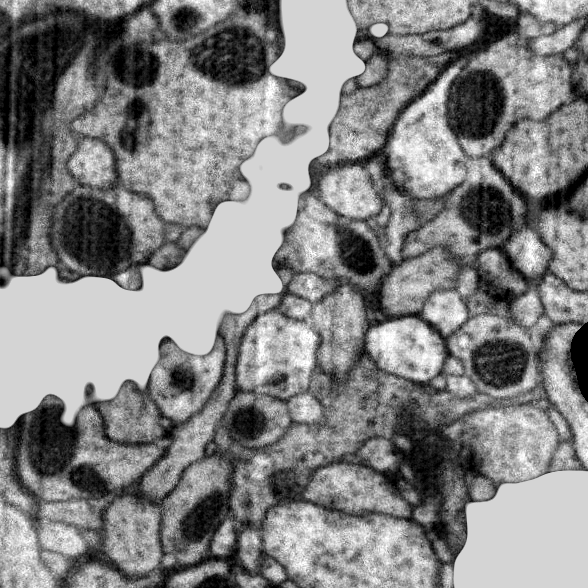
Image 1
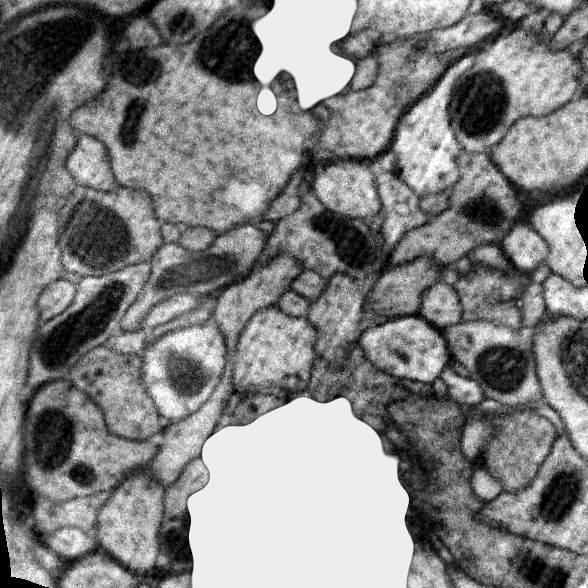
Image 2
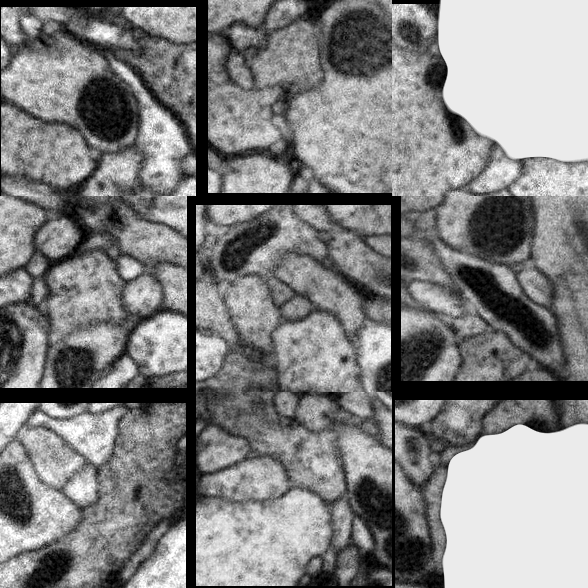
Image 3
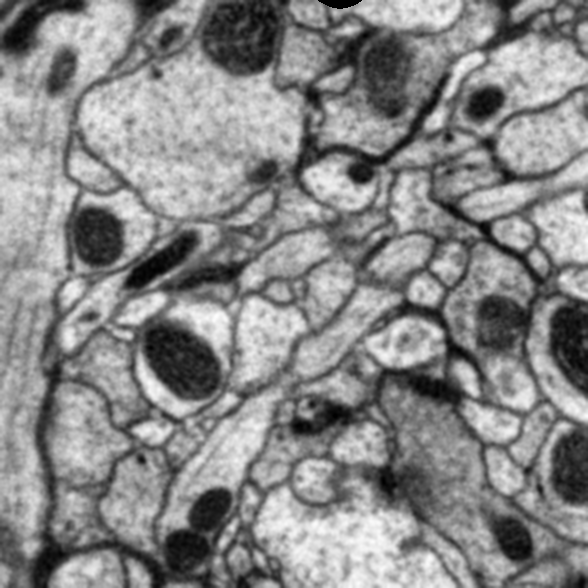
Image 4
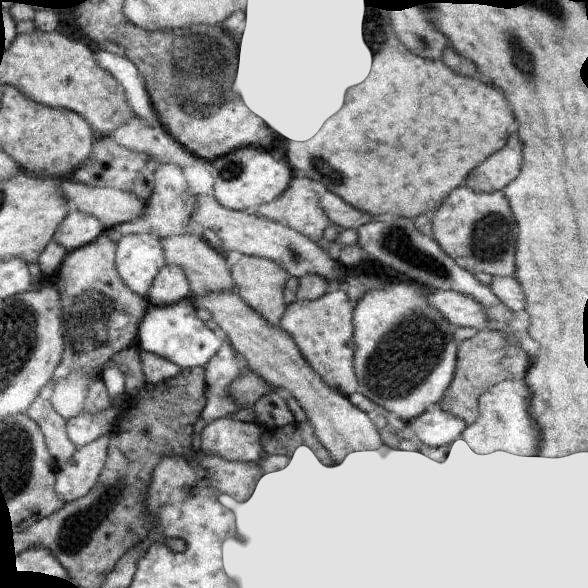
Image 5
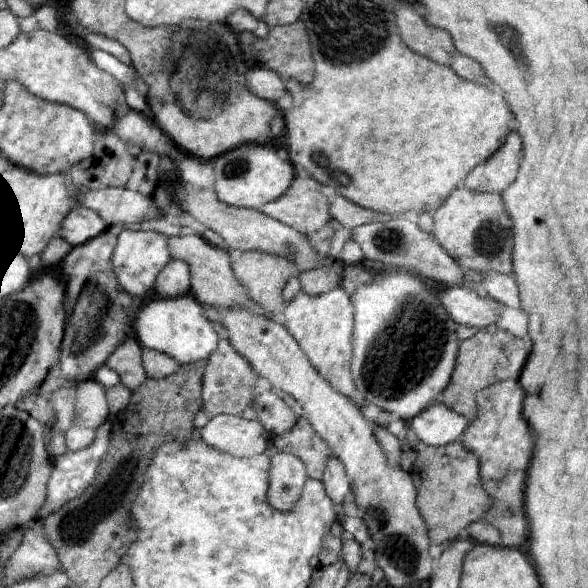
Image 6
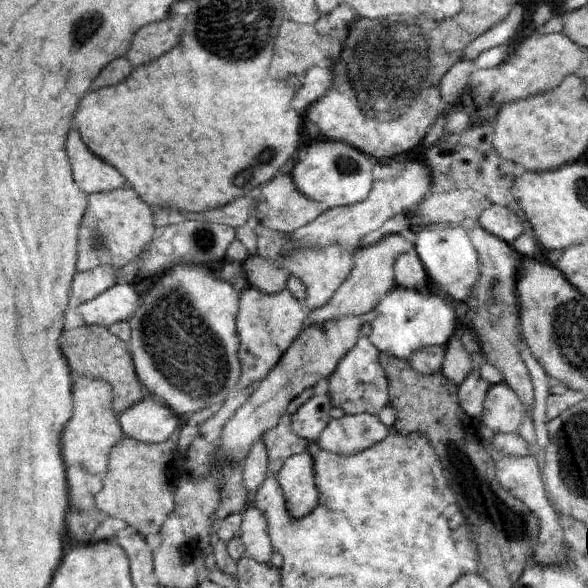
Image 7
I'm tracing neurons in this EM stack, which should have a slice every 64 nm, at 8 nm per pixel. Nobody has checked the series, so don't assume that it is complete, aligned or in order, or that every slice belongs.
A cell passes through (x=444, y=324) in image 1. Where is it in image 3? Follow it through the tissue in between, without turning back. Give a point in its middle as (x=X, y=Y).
(x=142, y=296)

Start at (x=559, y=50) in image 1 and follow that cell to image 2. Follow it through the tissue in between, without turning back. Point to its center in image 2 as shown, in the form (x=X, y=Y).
(x=579, y=26)

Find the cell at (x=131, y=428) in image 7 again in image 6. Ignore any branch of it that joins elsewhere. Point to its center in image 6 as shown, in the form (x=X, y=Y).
(x=436, y=426)

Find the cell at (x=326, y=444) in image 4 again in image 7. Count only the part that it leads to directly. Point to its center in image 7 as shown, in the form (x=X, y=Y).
(x=281, y=444)

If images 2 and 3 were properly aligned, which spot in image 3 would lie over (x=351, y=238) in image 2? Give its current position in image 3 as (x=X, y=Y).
(x=234, y=246)

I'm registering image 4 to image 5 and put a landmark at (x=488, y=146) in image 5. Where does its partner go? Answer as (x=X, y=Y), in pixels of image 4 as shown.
(x=99, y=146)

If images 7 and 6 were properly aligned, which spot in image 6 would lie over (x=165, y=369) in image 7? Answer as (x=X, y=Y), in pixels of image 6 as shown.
(x=422, y=369)

